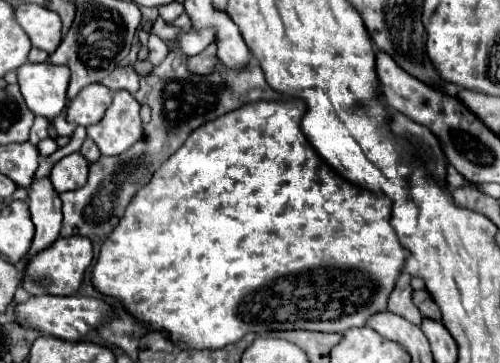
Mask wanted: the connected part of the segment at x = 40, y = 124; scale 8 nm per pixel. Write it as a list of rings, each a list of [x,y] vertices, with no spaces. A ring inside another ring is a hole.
[[[36,117],[34,125],[32,125],[32,131],[30,131],[30,143],[32,145],[38,145],[42,139],[48,137],[46,127],[48,127],[48,119],[46,117]]]

